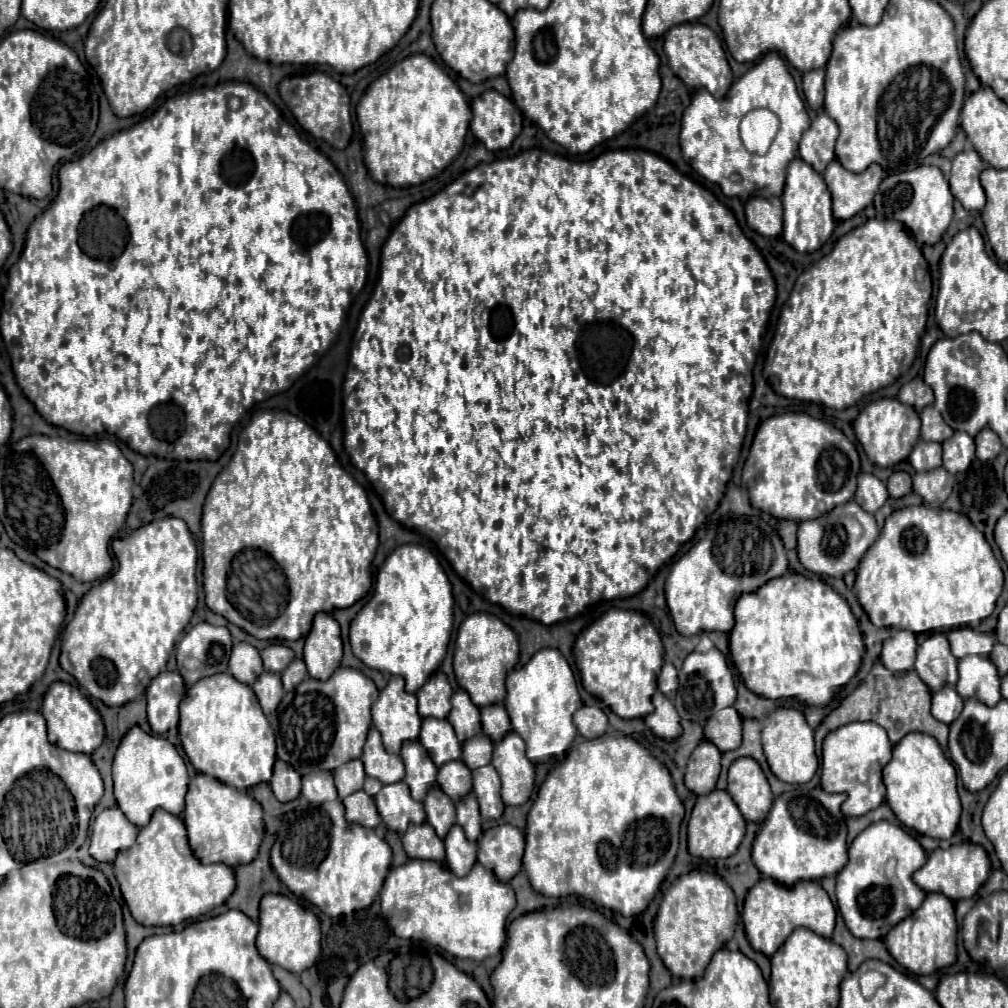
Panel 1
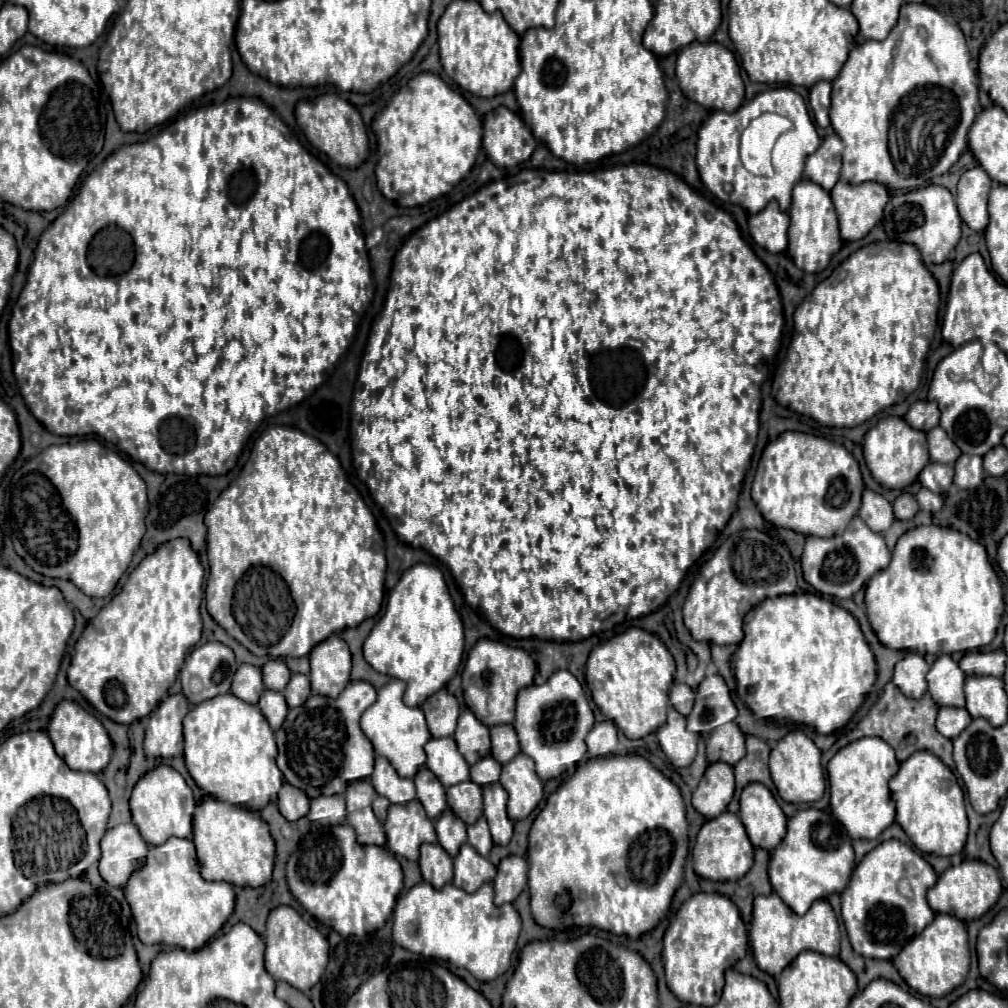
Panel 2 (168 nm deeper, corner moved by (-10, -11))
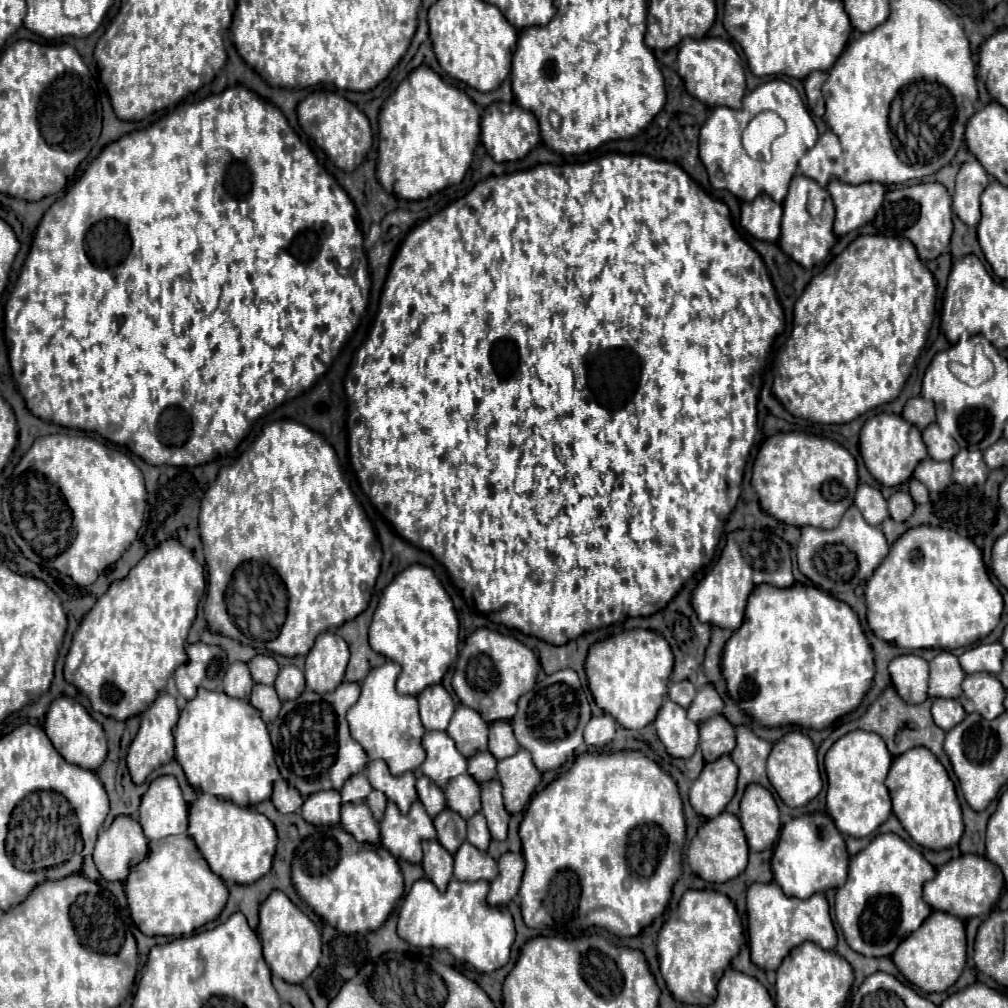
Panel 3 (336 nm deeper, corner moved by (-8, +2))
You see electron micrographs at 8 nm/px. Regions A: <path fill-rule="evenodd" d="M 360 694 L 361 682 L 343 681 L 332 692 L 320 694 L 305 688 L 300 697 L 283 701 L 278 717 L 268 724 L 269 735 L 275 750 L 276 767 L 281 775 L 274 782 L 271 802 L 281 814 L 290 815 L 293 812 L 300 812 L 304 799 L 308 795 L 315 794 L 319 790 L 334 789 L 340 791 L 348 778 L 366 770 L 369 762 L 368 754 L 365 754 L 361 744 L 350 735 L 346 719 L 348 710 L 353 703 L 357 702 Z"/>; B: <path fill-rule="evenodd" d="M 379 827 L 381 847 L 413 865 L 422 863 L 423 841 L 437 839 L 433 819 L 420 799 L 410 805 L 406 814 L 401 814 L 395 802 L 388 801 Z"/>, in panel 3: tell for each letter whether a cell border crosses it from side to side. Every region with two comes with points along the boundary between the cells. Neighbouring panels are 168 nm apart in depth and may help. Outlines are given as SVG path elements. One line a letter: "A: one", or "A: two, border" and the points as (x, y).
A: two, border (281, 777), (291, 783), (304, 798)
B: one

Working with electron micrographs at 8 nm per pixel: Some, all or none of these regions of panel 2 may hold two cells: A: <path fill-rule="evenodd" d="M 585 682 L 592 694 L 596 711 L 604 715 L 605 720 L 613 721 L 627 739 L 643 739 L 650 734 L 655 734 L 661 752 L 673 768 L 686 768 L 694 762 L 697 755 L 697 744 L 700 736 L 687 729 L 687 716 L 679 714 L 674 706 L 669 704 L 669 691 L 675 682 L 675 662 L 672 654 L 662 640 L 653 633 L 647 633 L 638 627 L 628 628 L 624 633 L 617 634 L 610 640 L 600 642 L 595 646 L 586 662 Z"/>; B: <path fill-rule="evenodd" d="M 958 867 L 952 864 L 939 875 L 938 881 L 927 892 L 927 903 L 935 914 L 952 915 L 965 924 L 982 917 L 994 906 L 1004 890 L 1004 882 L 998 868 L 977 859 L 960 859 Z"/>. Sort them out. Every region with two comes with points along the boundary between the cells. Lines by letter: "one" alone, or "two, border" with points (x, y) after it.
A: two, border (669, 704), (666, 709), (665, 721), (655, 733)
B: one

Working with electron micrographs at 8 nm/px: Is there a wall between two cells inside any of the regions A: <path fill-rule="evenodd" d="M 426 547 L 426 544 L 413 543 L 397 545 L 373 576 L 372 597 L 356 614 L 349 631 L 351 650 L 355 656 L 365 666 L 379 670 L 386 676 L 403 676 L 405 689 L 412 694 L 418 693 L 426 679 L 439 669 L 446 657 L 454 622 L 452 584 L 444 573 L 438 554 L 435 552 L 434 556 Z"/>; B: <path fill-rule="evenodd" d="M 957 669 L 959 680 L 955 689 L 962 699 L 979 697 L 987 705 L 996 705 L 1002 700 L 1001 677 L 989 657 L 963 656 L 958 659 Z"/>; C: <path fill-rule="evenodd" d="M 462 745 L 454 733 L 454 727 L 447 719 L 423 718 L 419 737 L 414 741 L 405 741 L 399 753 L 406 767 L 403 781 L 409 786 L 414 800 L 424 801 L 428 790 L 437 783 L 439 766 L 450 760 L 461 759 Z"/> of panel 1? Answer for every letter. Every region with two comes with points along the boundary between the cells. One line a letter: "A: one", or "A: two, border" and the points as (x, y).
A: one
B: one
C: two, border (417, 738), (427, 753), (437, 767)

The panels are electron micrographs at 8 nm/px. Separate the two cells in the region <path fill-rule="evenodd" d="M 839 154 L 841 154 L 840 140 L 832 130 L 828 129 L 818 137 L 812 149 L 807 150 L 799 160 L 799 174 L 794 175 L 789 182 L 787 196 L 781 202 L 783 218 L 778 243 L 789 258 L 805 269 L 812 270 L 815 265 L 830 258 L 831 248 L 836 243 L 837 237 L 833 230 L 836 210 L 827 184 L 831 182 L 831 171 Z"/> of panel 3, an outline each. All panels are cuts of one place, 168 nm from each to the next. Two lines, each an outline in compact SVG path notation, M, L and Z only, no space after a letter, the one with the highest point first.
M828 129L818 137L812 149L807 150L799 160L798 172L812 178L820 186L827 187L831 182L831 171L835 160L841 154L841 143L832 130Z
M800 173L794 175L789 182L789 190L781 206L783 218L778 241L781 250L793 261L811 270L815 265L830 258L831 248L834 247L837 239L833 230L836 210L827 187L820 186L818 182L812 181L812 178Z

